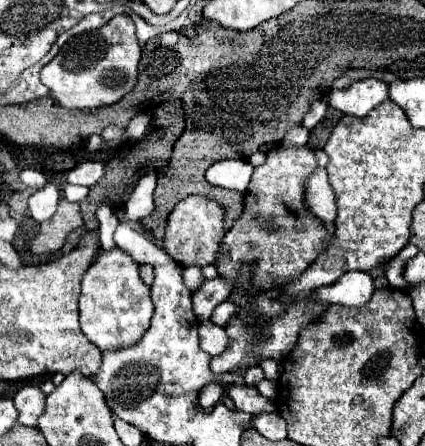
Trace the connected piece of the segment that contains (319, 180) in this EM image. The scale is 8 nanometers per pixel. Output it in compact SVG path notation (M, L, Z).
M317 169L307 181L307 207L325 223L335 219L335 191L325 169Z

